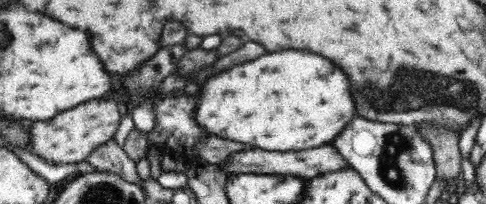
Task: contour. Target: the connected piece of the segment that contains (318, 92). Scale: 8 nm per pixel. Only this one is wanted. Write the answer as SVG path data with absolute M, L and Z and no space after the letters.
M279 51L261 55L211 79L201 93L201 107L197 105L195 115L197 123L215 137L249 143L249 147L263 151L307 151L335 143L337 135L345 131L349 121L361 117L353 101L349 77L345 71L337 71L329 59L311 51Z

